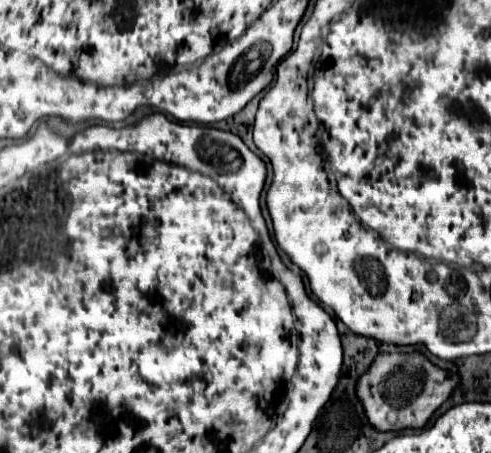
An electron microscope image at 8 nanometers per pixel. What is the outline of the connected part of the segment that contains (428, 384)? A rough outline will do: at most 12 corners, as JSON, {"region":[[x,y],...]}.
{"region":[[377,354],[357,382],[369,422],[423,428],[453,376],[423,354]]}

